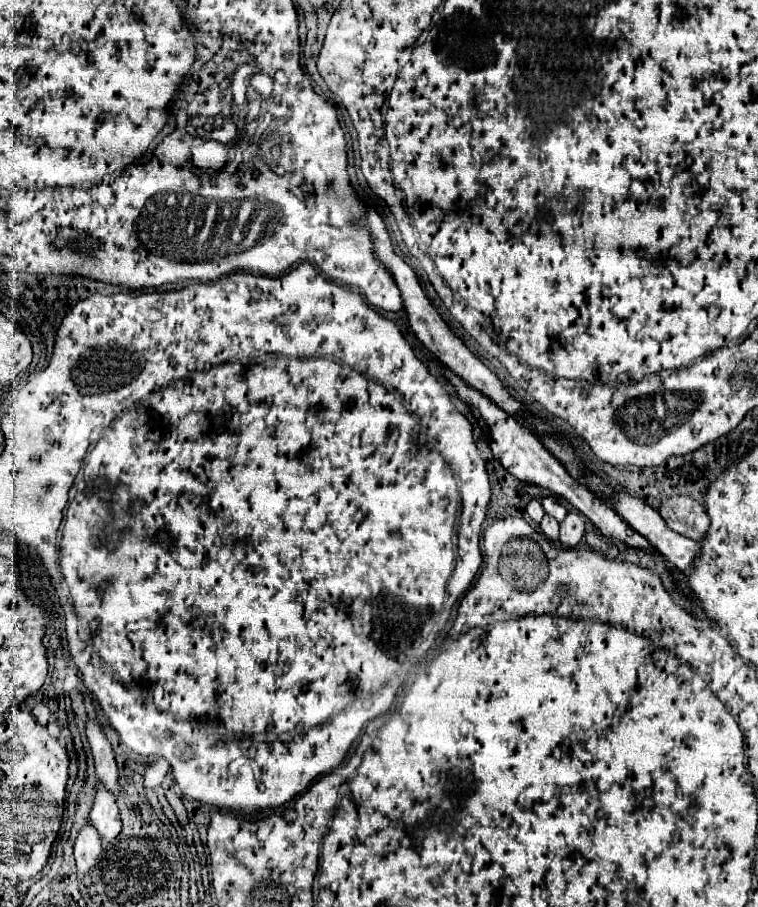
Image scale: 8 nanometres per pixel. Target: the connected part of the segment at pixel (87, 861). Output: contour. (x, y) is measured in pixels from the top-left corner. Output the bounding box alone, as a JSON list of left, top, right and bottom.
[75,826,103,876]

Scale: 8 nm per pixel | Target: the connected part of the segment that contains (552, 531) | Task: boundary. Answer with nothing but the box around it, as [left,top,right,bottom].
[539,514,559,542]

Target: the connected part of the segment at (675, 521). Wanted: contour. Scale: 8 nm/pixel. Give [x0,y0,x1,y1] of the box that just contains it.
[659,496,711,542]

